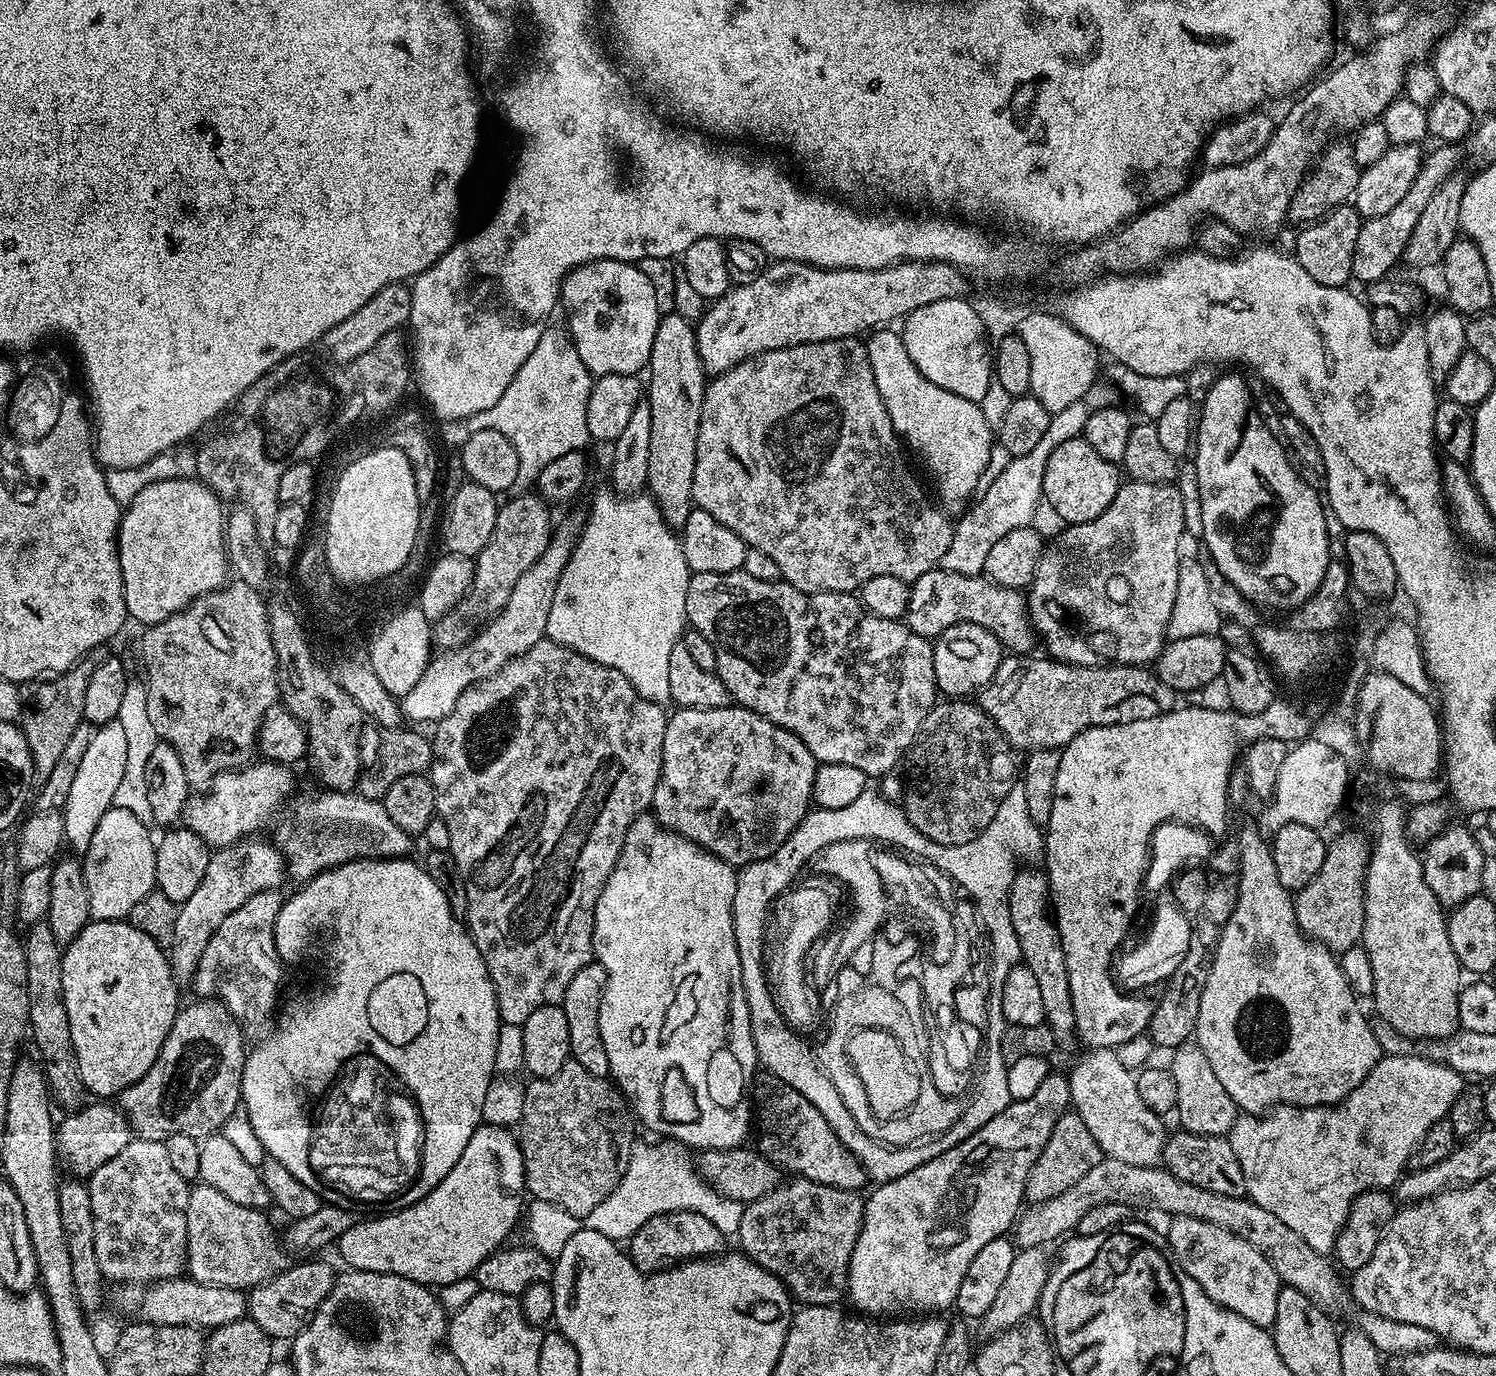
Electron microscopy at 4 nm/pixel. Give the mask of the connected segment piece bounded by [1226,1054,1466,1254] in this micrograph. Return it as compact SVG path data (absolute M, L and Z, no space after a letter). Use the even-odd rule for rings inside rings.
M1381 1055L1379 1062L1374 1066L1374 1070L1370 1070L1370 1074L1366 1074L1364 1081L1345 1100L1341 1100L1338 1104L1323 1104L1317 1108L1300 1108L1297 1104L1278 1104L1267 1114L1237 1115L1234 1126L1229 1130L1226 1139L1230 1142L1235 1156L1238 1157L1238 1166L1242 1166L1242 1174L1246 1178L1248 1199L1254 1201L1258 1206L1262 1206L1262 1210L1270 1210L1270 1214L1275 1214L1285 1226L1290 1226L1290 1230L1294 1230L1294 1234L1298 1234L1298 1238L1302 1238L1302 1242L1306 1242L1306 1246L1310 1246L1310 1250L1318 1250L1328 1254L1335 1249L1336 1236L1344 1227L1353 1202L1363 1192L1391 1189L1400 1177L1405 1175L1408 1168L1408 1159L1412 1157L1414 1150L1422 1142L1422 1138L1426 1138L1430 1126L1434 1126L1439 1120L1445 1119L1450 1106L1454 1106L1458 1094L1466 1091L1465 1077L1461 1076L1459 1072L1447 1068L1445 1064L1440 1064L1436 1060L1429 1060L1427 1055L1408 1055Z

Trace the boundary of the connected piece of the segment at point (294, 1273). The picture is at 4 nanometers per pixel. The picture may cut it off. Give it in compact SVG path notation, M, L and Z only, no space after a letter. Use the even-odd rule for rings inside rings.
M320 1258L301 1259L293 1268L285 1267L272 1279L264 1281L263 1284L257 1284L247 1293L247 1315L258 1326L262 1326L262 1330L271 1336L273 1341L295 1340L296 1335L312 1320L318 1306L322 1306L326 1294L330 1294L338 1275L337 1269L332 1269L324 1260L316 1259Z

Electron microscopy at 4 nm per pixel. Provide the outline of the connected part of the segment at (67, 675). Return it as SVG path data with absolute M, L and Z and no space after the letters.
M107 647L95 648L90 650L76 667L53 675L51 678L41 679L23 689L24 710L18 723L24 729L24 737L30 746L37 777L48 776L50 770L54 770L58 758L62 758L62 750L66 750L66 742L70 742L70 734L74 734L74 730L78 730L78 726L84 720L86 682L90 682L90 674L96 665L108 659L109 655Z

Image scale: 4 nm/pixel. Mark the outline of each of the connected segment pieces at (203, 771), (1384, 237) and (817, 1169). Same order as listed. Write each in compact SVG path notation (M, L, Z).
M243 582L225 583L222 588L215 588L205 596L200 596L184 608L181 612L174 613L157 624L147 625L143 629L144 637L140 640L140 656L144 659L144 672L146 677L146 710L150 714L150 722L154 725L157 737L163 743L174 746L178 750L178 758L182 758L182 770L186 770L186 778L189 785L196 790L204 790L211 785L212 780L218 774L231 772L237 768L246 768L253 763L258 752L258 737L262 718L266 718L266 712L270 706L274 706L280 700L280 675L276 669L276 654L274 642L270 636L270 622L268 621L268 604L263 600L261 593L249 584Z
M1441 143L1436 146L1432 153L1423 157L1418 178L1414 178L1414 186L1402 197L1402 202L1394 206L1386 214L1378 214L1378 218L1370 218L1361 223L1358 230L1358 242L1354 246L1354 266L1352 267L1353 277L1361 280L1364 286L1372 284L1375 280L1385 279L1388 272L1396 263L1401 263L1404 255L1404 248L1410 242L1410 234L1414 226L1418 226L1418 217L1422 215L1422 209L1426 202L1434 198L1438 186L1446 182L1459 168L1461 149L1455 144Z
M760 1074L755 1077L754 1083L750 1089L750 1103L754 1113L754 1136L760 1139L758 1151L770 1163L779 1170L791 1174L793 1177L810 1182L818 1182L822 1186L834 1186L838 1190L850 1190L851 1192L860 1192L864 1183L869 1183L870 1177L862 1162L842 1146L838 1134L824 1123L822 1114L814 1102L806 1102L794 1086L789 1086L787 1082L782 1082L782 1078Z

